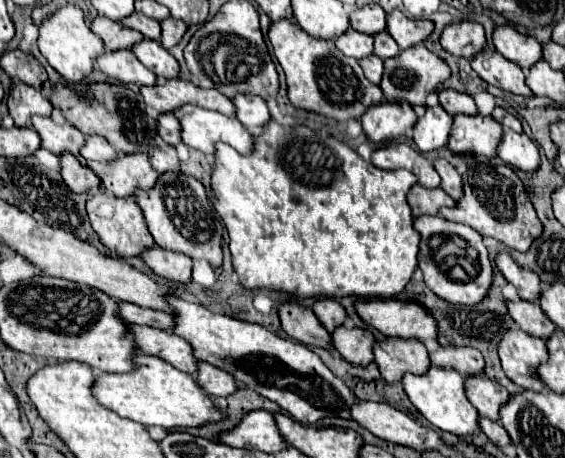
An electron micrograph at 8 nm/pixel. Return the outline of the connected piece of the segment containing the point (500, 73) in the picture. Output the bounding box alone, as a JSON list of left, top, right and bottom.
[471,49,533,97]

